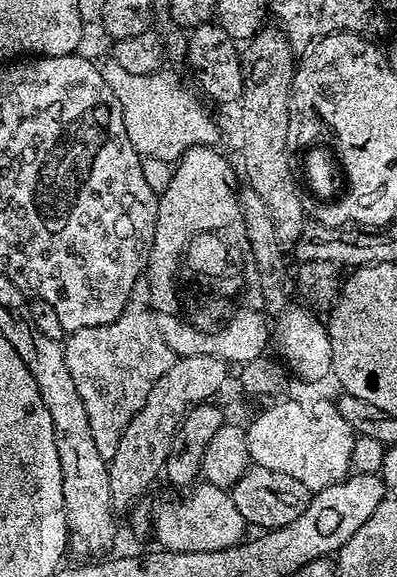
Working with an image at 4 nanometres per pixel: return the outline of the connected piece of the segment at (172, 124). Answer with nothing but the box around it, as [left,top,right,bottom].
[96,56,217,164]

